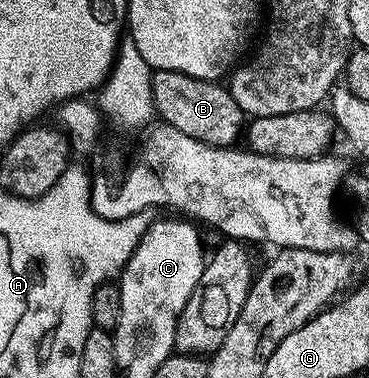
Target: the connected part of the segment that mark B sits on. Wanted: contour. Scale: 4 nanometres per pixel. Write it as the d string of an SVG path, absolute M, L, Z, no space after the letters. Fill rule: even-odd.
M159 69L154 72L151 93L156 116L164 124L183 131L183 135L191 135L191 139L208 145L226 147L236 146L240 137L242 140L247 117L224 84L195 79L179 71Z

